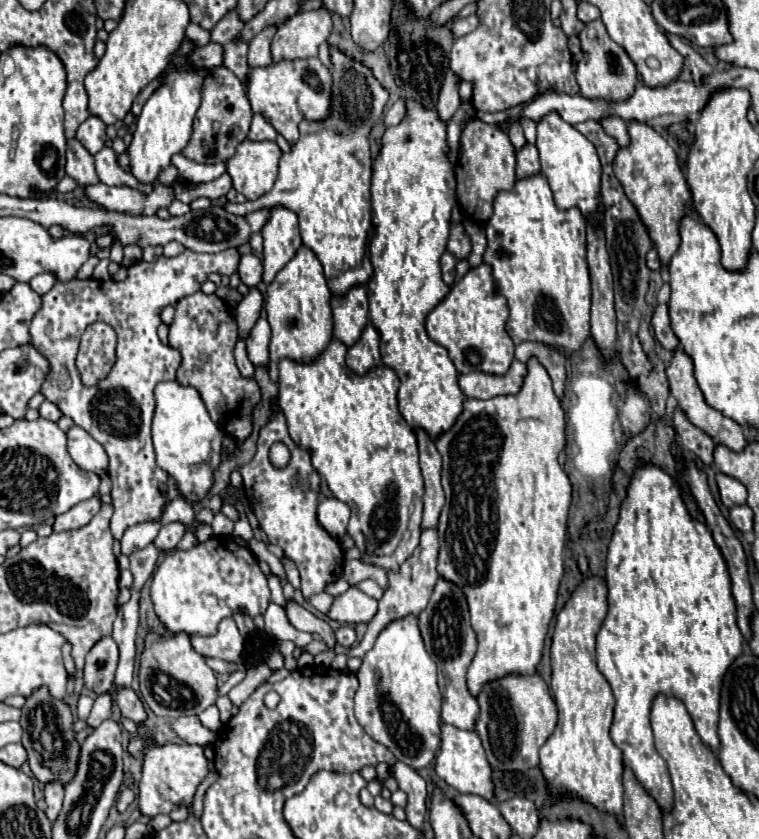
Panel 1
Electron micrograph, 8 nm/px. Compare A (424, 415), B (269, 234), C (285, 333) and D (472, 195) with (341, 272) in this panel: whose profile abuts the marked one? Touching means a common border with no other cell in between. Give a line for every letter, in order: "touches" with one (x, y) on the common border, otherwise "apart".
A: touches (372, 224)
B: touches (295, 215)
C: touches (321, 265)
D: apart

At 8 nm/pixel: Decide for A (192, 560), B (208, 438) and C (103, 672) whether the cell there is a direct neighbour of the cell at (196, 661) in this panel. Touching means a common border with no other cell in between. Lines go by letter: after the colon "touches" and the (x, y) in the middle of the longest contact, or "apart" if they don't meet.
A: touches (182, 631)
B: apart
C: apart

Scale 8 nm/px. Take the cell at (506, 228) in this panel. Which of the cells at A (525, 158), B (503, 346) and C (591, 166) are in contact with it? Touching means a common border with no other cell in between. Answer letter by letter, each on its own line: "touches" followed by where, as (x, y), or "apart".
A: touches (528, 175)
B: touches (505, 299)
C: touches (555, 202)

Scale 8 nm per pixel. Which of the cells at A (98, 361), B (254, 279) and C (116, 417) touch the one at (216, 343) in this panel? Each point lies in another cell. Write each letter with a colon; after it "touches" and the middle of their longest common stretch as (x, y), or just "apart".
A: apart
B: apart
C: touches (180, 358)

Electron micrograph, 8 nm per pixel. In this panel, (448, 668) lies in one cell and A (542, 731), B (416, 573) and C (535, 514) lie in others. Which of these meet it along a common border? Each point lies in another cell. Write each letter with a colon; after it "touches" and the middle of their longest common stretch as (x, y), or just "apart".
A: touches (478, 713)
B: touches (429, 598)
C: touches (471, 627)

